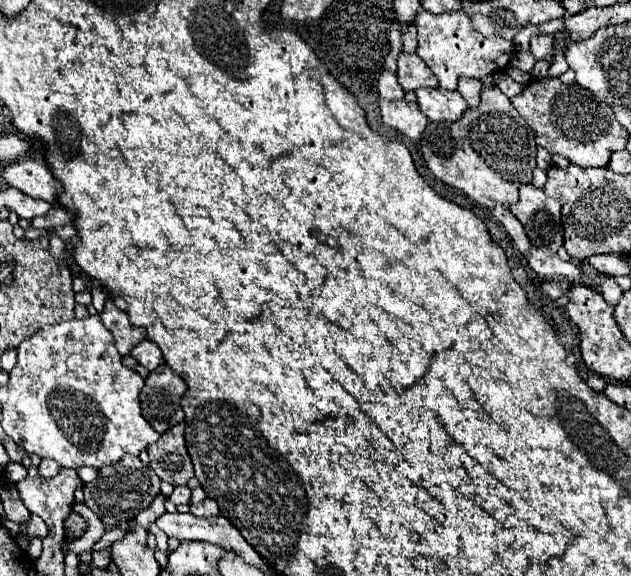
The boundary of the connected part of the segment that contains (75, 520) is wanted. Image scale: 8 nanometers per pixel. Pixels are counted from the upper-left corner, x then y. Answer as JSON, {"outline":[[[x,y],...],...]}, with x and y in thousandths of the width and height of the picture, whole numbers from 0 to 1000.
{"outline":[[[111,891],[101,911],[105,911],[105,918],[108,918],[108,922],[114,922],[114,925],[117,925],[117,932],[130,929],[130,922],[136,918],[136,905],[133,905],[127,894],[120,894],[120,891]]]}

